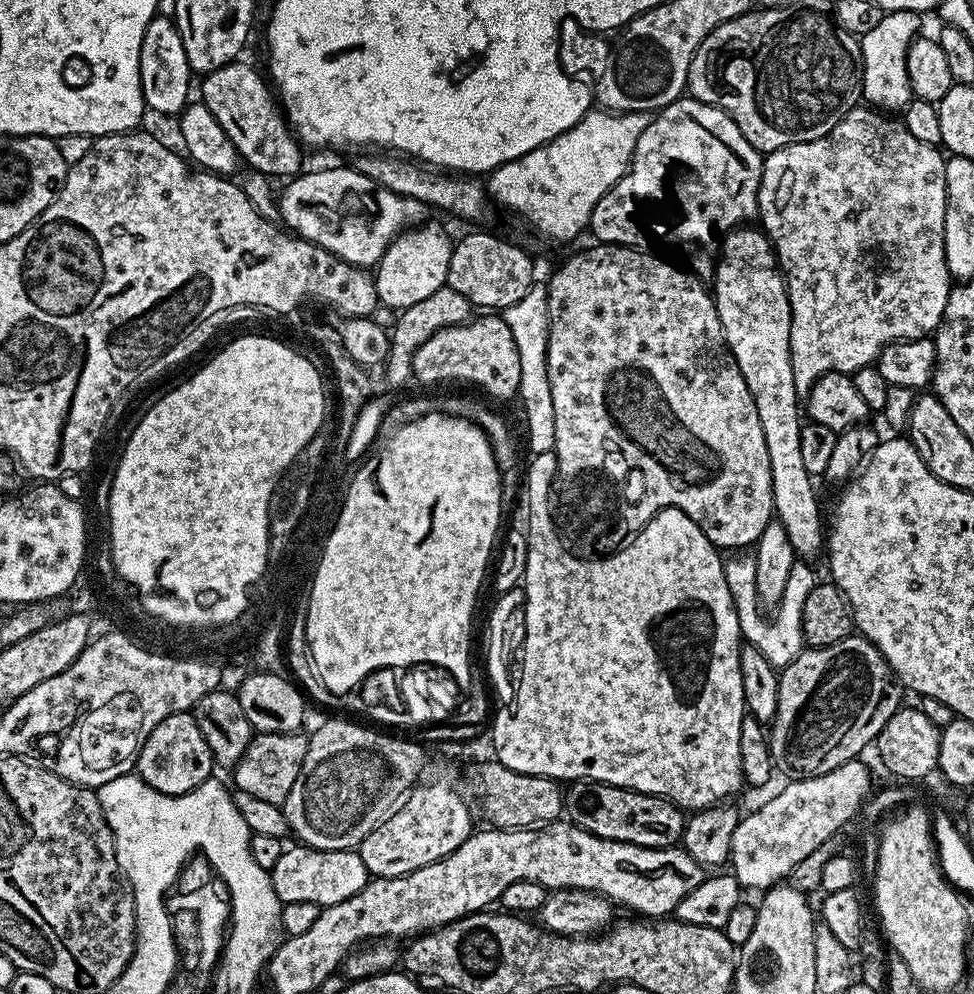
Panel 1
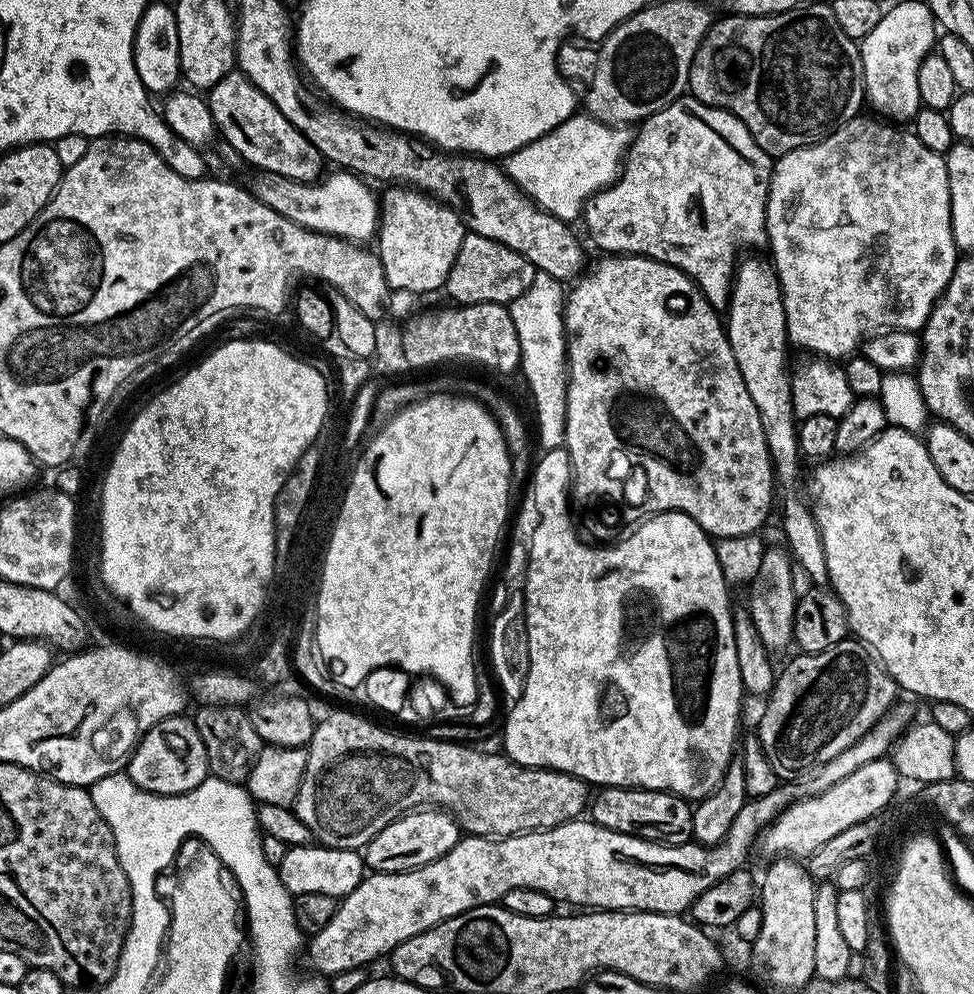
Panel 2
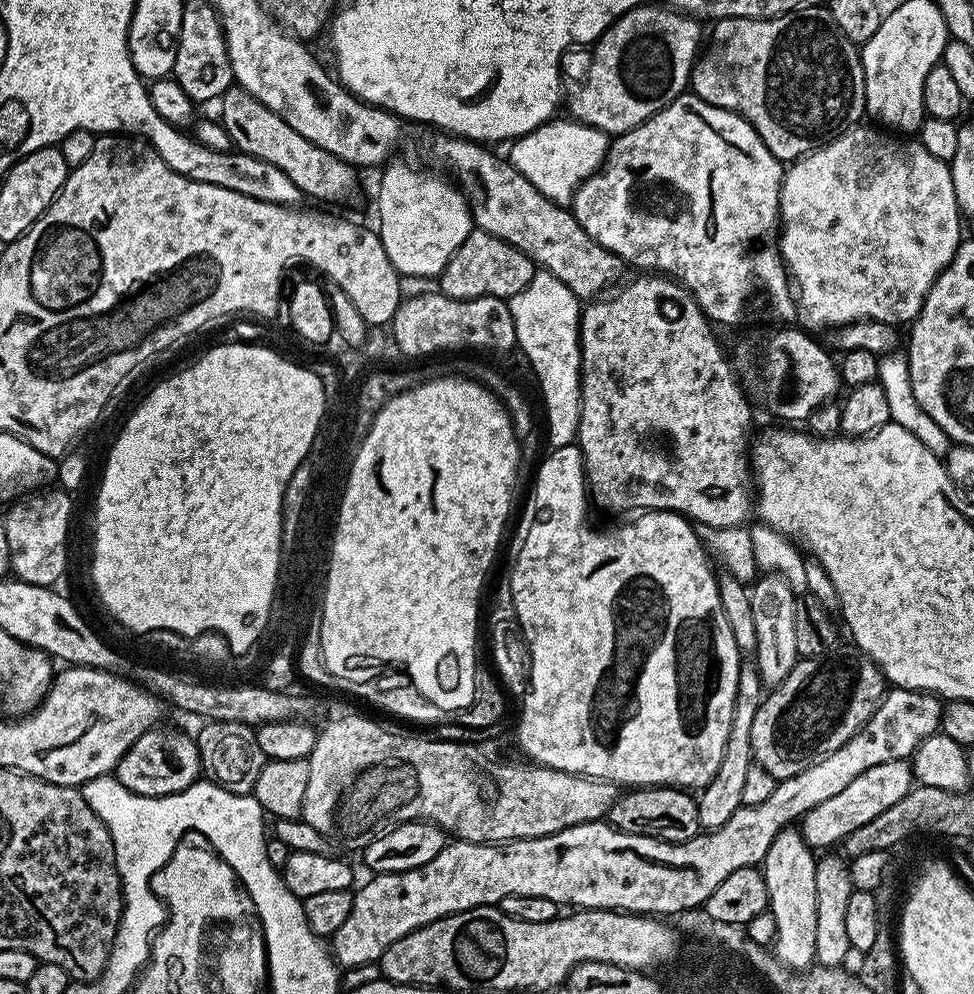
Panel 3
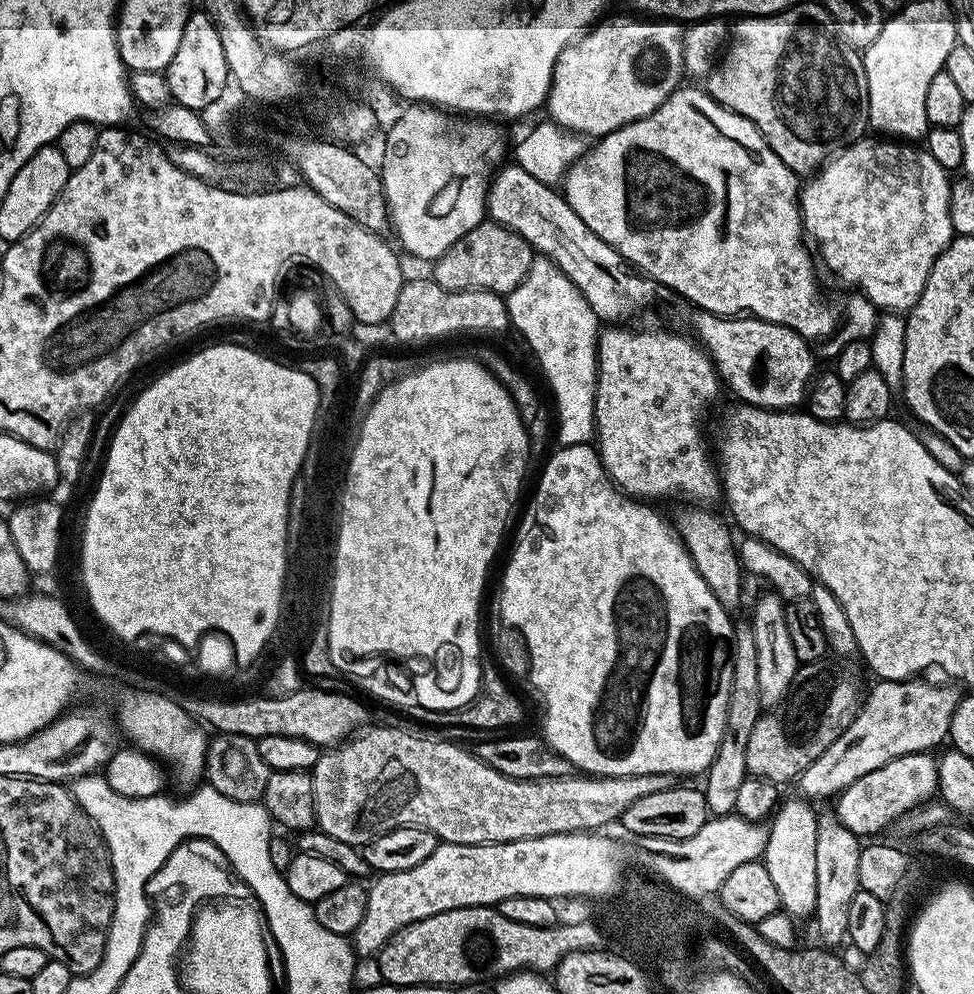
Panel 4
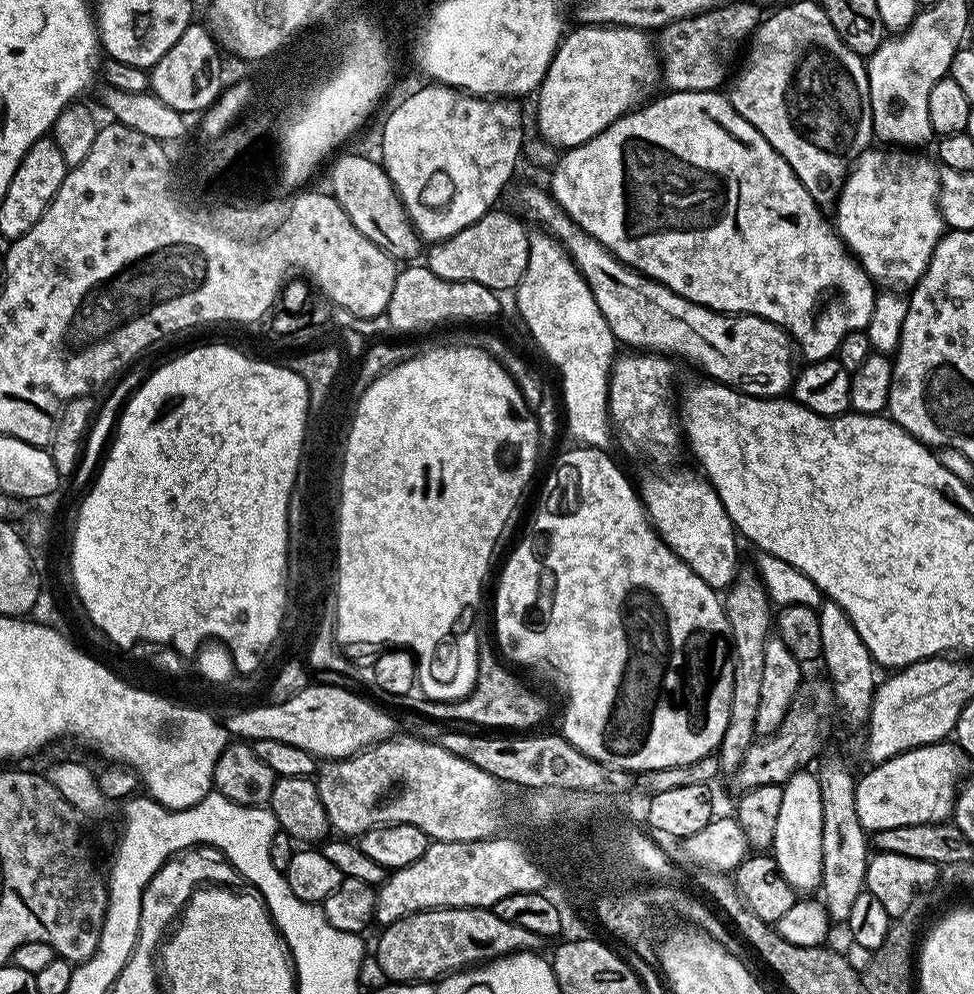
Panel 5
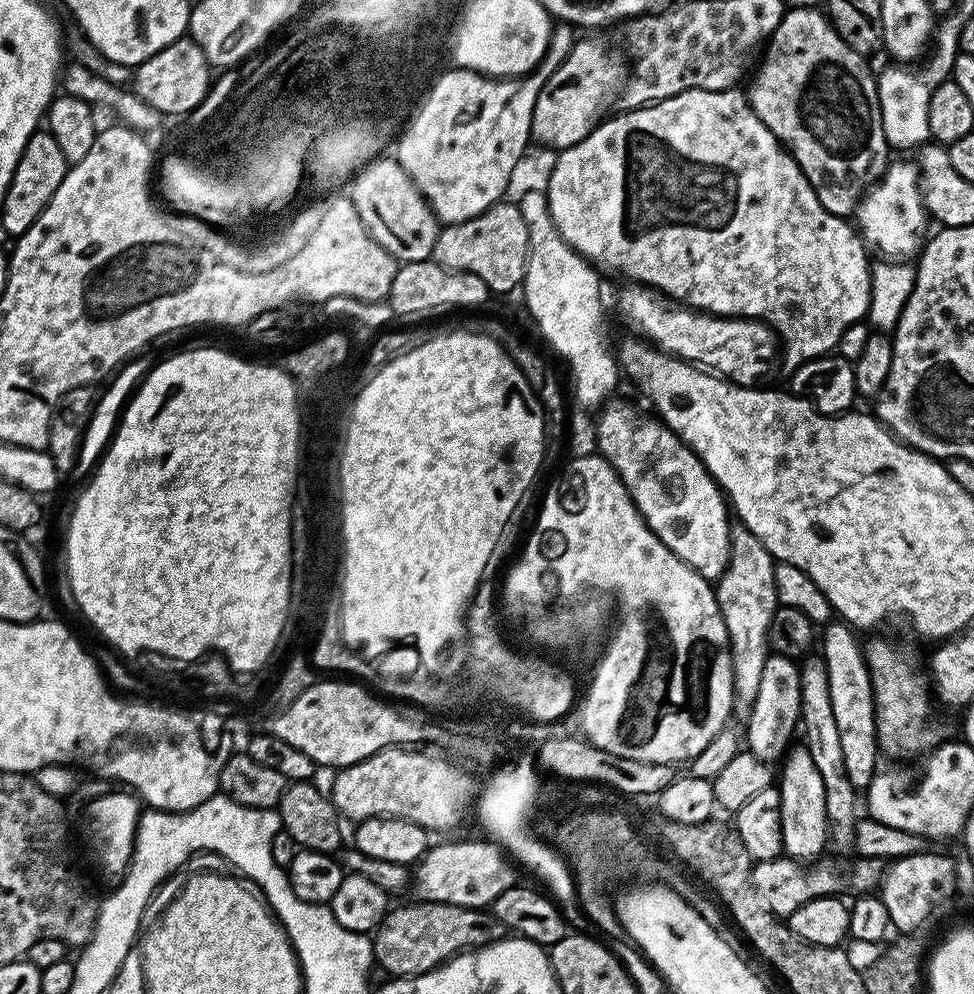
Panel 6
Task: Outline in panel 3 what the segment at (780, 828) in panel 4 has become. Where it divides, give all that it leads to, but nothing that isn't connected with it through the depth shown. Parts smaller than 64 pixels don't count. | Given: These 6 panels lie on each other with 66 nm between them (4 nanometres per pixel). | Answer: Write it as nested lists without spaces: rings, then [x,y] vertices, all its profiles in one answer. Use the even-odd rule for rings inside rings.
[[[789,826],[783,828],[774,838],[762,865],[768,891],[768,911],[774,917],[776,927],[774,955],[781,964],[793,970],[813,967],[816,958],[814,950],[818,923],[814,894],[816,862],[817,857],[804,841],[803,835],[795,827]]]

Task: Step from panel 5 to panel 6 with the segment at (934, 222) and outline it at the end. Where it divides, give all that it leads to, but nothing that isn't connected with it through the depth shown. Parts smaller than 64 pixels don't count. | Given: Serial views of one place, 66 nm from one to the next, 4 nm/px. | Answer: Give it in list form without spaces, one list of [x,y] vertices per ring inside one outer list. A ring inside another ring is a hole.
[[[893,159],[883,176],[860,197],[854,220],[865,245],[875,255],[876,252],[880,255],[877,257],[888,262],[911,261],[921,251],[926,240],[924,227],[930,224],[924,207],[924,194],[920,190],[919,167],[913,161],[911,164],[908,160]]]

